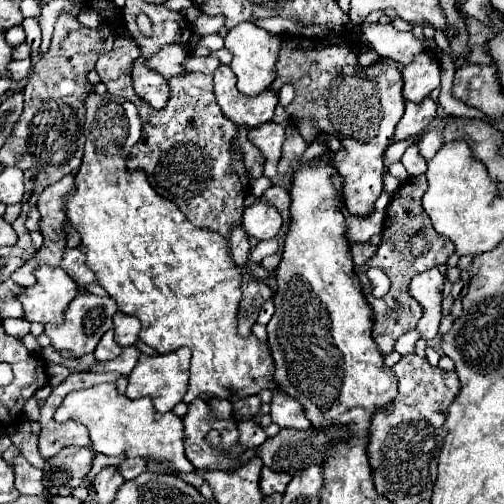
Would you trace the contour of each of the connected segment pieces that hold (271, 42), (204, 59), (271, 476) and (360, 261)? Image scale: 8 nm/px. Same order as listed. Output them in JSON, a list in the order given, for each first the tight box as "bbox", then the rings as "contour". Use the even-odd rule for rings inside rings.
[{"bbox":[225,22,283,96],"contour":[[[243,22],[243,24],[237,24],[235,28],[229,30],[229,34],[225,38],[225,48],[233,54],[231,70],[237,76],[239,92],[243,92],[247,96],[255,96],[273,84],[273,80],[277,78],[275,62],[277,62],[281,46],[283,44],[281,44],[279,36],[255,26],[253,22]]]},{"bbox":[183,56,219,74],"contour":[[[187,56],[187,60],[183,62],[183,68],[187,68],[187,72],[203,72],[203,74],[213,74],[219,66],[219,60],[211,58],[211,56]]]},{"bbox":[261,468,291,496],"contour":[[[263,468],[261,470],[261,492],[267,496],[267,494],[273,494],[273,492],[285,492],[287,484],[291,482],[291,476],[289,474],[283,474],[283,472],[273,472],[269,468]]]},{"bbox":[351,242,377,268],"contour":[[[369,242],[351,246],[351,254],[353,254],[353,264],[355,264],[355,268],[363,266],[363,264],[375,254],[375,250],[377,250],[377,246],[375,246],[375,244],[369,244]]]}]

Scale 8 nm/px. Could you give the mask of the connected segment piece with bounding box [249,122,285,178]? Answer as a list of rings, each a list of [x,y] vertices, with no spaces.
[[[277,122],[261,124],[249,130],[249,140],[265,154],[265,176],[277,176],[277,164],[281,158],[281,148],[285,142],[285,128]]]

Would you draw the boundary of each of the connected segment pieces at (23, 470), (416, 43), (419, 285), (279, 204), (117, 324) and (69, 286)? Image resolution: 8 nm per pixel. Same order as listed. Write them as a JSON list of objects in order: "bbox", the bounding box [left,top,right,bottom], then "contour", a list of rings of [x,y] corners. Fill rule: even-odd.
[{"bbox":[13,456,43,494],"contour":[[[23,456],[13,460],[15,464],[15,486],[21,494],[43,494],[43,470],[31,466]]]},{"bbox":[359,22,425,66],"contour":[[[391,22],[361,24],[359,28],[363,32],[363,38],[367,38],[367,42],[373,46],[373,50],[379,56],[391,58],[403,66],[409,64],[415,54],[425,50],[421,40],[413,36],[413,32],[399,32],[393,28]]]},{"bbox":[409,268,443,340],"contour":[[[429,268],[411,278],[409,294],[421,304],[423,318],[417,322],[417,330],[421,338],[433,340],[441,322],[441,290],[443,290],[443,274],[437,268]]]},{"bbox":[261,186,291,212],"contour":[[[271,186],[271,188],[267,188],[267,190],[265,190],[265,194],[263,194],[261,198],[263,198],[263,200],[267,200],[271,206],[275,206],[279,212],[287,210],[287,208],[289,208],[289,204],[291,204],[287,190],[285,190],[285,188],[281,188],[281,186]]]},{"bbox":[113,312,141,346],"contour":[[[117,312],[115,320],[113,320],[113,330],[115,330],[115,342],[119,346],[131,346],[139,338],[141,322],[135,316],[127,316],[123,312]]]},{"bbox":[19,266,79,324],"contour":[[[41,266],[33,274],[37,278],[35,286],[25,288],[19,294],[25,310],[25,320],[61,324],[67,304],[71,304],[71,300],[79,294],[77,284],[59,266]]]}]

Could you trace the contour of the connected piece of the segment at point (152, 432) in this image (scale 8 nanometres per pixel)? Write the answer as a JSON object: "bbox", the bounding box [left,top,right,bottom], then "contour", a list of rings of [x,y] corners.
{"bbox":[55,384,195,472],"contour":[[[97,384],[87,390],[75,390],[61,402],[55,412],[55,420],[65,422],[67,418],[79,420],[87,426],[93,450],[99,454],[125,458],[143,456],[147,460],[149,472],[195,472],[195,466],[189,464],[183,450],[183,420],[173,412],[157,412],[149,398],[129,400],[127,396],[117,392],[115,384]]]}

